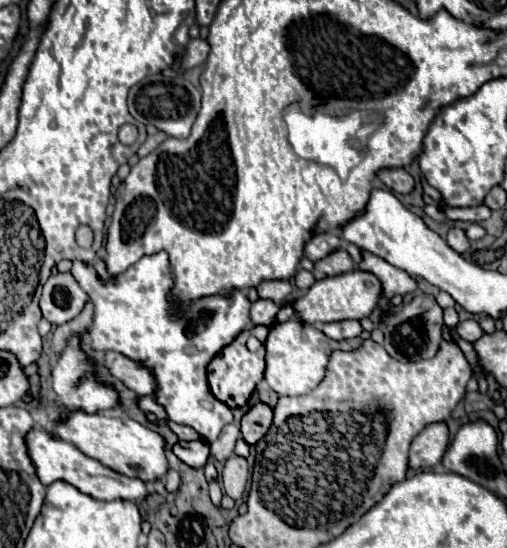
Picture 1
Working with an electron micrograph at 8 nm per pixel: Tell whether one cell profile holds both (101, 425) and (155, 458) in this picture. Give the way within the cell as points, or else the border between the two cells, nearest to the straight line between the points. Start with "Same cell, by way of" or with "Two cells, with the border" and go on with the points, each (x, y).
Same cell, by way of (109, 436)

